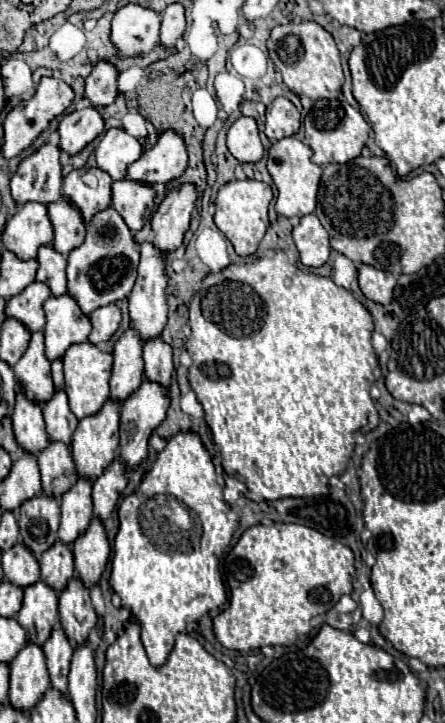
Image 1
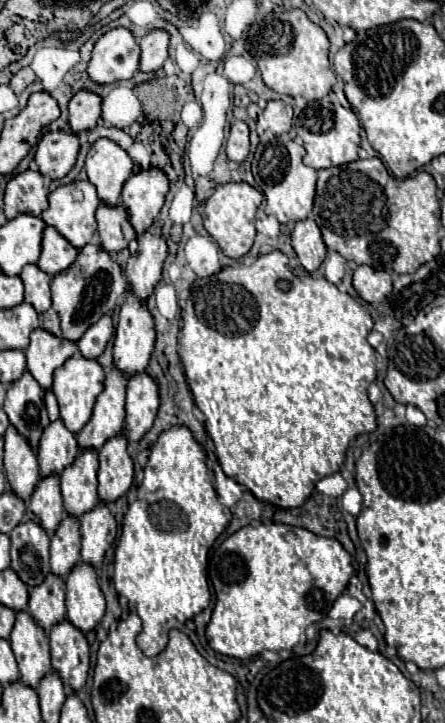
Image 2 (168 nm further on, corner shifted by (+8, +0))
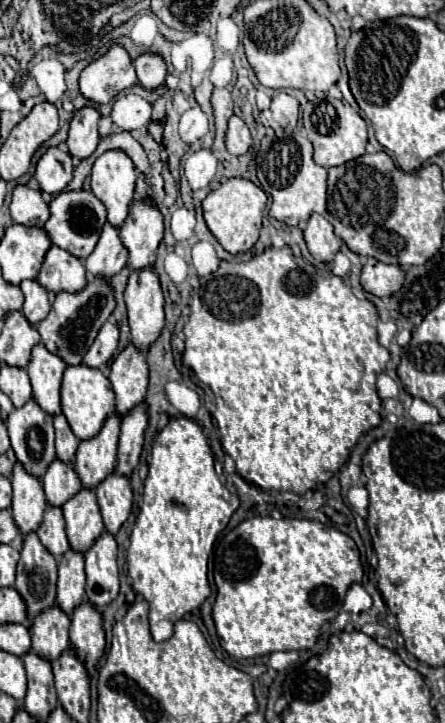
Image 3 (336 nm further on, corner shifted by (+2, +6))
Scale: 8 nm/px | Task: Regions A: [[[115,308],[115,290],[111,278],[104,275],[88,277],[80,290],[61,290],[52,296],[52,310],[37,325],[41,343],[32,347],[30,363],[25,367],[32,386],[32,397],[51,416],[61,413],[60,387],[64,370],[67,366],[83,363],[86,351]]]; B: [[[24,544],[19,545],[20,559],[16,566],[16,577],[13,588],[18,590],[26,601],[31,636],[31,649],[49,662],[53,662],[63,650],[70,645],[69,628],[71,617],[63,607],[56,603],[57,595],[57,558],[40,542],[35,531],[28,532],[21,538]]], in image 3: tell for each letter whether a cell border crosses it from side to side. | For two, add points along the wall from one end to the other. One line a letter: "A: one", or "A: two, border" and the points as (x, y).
A: two, border (41, 342), (47, 349), (56, 353), (67, 365)
B: two, border (55, 603), (53, 602), (36, 613), (31, 620)

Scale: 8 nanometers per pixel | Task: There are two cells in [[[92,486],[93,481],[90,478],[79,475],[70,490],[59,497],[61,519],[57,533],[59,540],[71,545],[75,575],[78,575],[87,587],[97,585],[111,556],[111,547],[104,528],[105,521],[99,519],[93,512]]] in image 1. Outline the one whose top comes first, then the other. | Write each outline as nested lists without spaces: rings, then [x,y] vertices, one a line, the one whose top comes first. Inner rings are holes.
[[[86,476],[76,479],[76,483],[59,497],[61,519],[58,539],[71,545],[88,528],[94,515],[92,500],[93,481]]]
[[[93,515],[88,528],[71,544],[75,575],[87,587],[97,585],[111,556],[104,523],[99,516]]]

